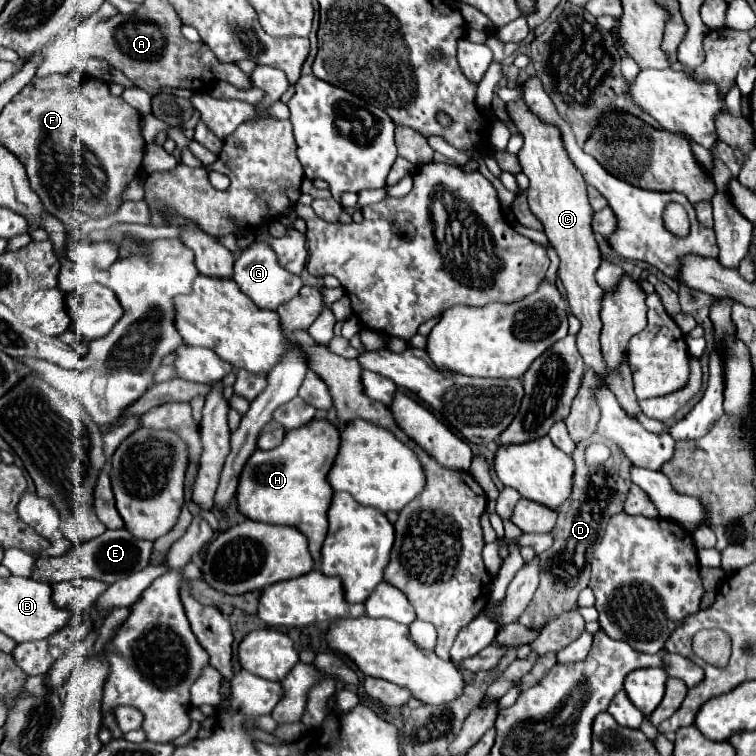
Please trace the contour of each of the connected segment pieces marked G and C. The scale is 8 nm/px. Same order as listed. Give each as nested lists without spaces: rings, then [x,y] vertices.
[[[252,243],[248,249],[242,251],[242,255],[234,263],[232,279],[236,281],[240,291],[246,293],[258,307],[266,307],[272,311],[290,301],[292,297],[296,297],[296,293],[302,287],[302,279],[280,267],[276,253],[266,243]]]
[[[524,99],[506,103],[506,111],[524,139],[524,145],[518,151],[518,161],[522,173],[530,179],[530,187],[526,193],[530,211],[544,225],[544,233],[548,235],[550,245],[556,249],[560,257],[558,277],[566,289],[572,313],[582,323],[582,329],[578,333],[578,351],[586,367],[592,367],[596,373],[604,375],[606,363],[600,355],[600,343],[598,343],[602,329],[600,301],[604,291],[600,289],[594,277],[602,259],[592,233],[592,207],[586,195],[586,181],[582,173],[576,169],[576,165],[572,165],[572,159],[564,149],[564,141],[560,141],[560,129],[556,129],[554,125],[544,125],[544,121],[540,121],[540,117],[536,117],[524,105]]]

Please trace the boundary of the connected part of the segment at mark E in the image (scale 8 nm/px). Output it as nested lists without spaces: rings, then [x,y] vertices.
[[[108,529],[100,537],[88,541],[80,547],[74,547],[72,551],[60,555],[60,557],[37,559],[33,579],[52,585],[52,583],[70,581],[76,577],[92,577],[92,579],[98,579],[98,581],[112,585],[112,583],[116,583],[132,573],[142,571],[150,561],[152,545],[154,545],[152,541],[132,537],[132,533],[128,533],[126,529]]]

